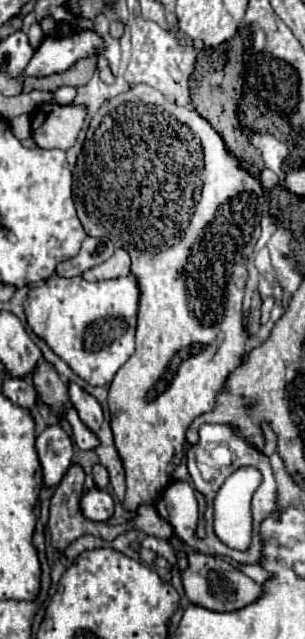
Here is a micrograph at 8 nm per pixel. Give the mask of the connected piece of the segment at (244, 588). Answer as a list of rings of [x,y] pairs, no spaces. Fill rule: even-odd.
[[[189,554],[189,568],[181,574],[185,596],[191,604],[213,610],[213,612],[235,612],[249,604],[253,604],[261,594],[263,586],[245,576],[239,568],[229,564],[225,558],[205,556],[205,554]]]

